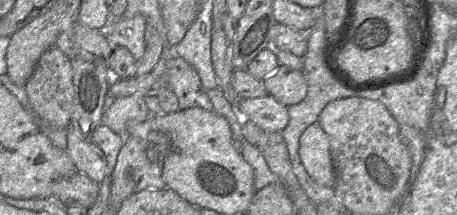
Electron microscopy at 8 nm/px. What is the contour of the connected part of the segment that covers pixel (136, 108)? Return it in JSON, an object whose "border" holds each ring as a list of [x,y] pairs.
{"border":[[[136,92],[129,96],[109,99],[103,123],[117,134],[126,136],[130,121],[143,121],[150,115],[144,98],[141,92]]]}

